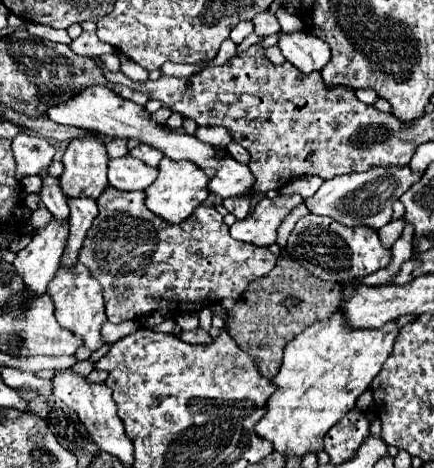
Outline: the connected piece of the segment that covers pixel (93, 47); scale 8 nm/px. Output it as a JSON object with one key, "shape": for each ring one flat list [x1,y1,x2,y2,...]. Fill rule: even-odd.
{"shape":[[82,31,82,35,70,43,70,49,74,53,78,53,78,55,84,55,84,57,106,55,106,53,114,53,116,51,112,45,100,41,96,37,96,33,90,33,90,31]]}

